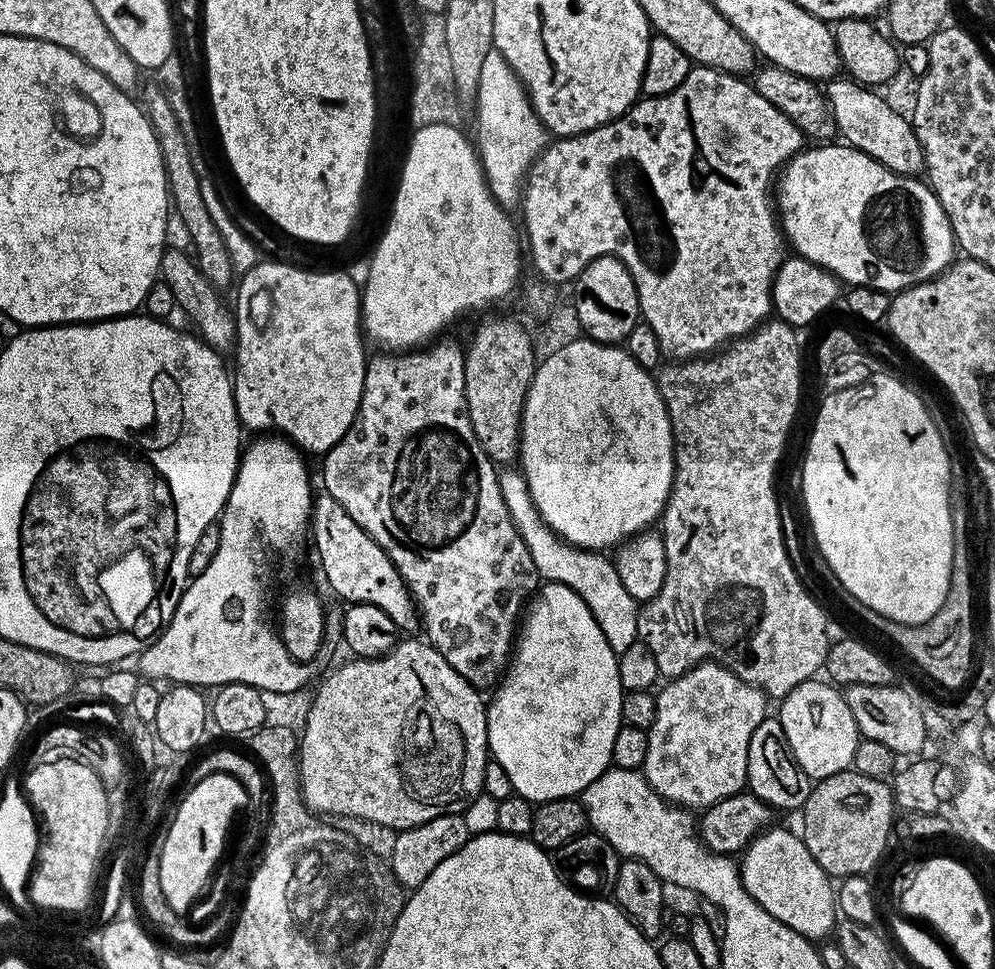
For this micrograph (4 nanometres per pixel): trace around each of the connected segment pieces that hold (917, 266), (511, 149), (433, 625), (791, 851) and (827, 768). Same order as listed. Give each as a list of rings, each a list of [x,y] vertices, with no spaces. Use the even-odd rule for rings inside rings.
[[[824,142],[819,146],[808,146],[796,153],[787,164],[784,165],[778,176],[778,183],[774,188],[774,204],[778,209],[778,223],[790,245],[791,251],[797,256],[814,262],[819,268],[824,268],[837,280],[848,286],[865,284],[871,288],[877,288],[889,294],[895,294],[910,288],[914,284],[920,284],[923,280],[932,280],[948,269],[953,263],[958,249],[956,239],[952,236],[952,227],[948,221],[946,210],[942,202],[932,193],[931,187],[923,179],[916,176],[900,176],[897,172],[891,172],[886,166],[879,164],[874,158],[847,143]]]
[[[493,50],[486,55],[486,60],[482,63],[481,77],[478,78],[474,104],[476,104],[474,144],[478,149],[480,163],[483,165],[484,177],[488,179],[488,188],[501,205],[509,206],[508,204],[514,203],[515,200],[517,203],[522,196],[528,169],[531,168],[532,161],[536,160],[540,153],[544,151],[549,143],[550,136],[544,127],[544,123],[536,117],[532,102],[529,100],[527,92],[524,91],[520,77],[512,71],[512,67],[504,61],[500,52]]]
[[[441,339],[439,342],[429,343],[427,346],[421,347],[419,350],[404,350],[399,354],[384,354],[388,356],[376,356],[367,361],[364,370],[364,389],[362,390],[362,398],[360,399],[360,409],[356,412],[354,422],[350,426],[350,430],[346,430],[346,434],[340,441],[334,445],[329,452],[323,453],[324,460],[324,488],[323,491],[334,498],[334,502],[338,502],[338,506],[342,506],[342,510],[346,510],[346,514],[350,514],[350,518],[354,518],[354,522],[358,522],[358,526],[362,526],[362,530],[366,530],[376,539],[378,546],[382,546],[382,550],[388,552],[388,556],[394,562],[394,566],[402,574],[402,578],[408,584],[408,591],[412,593],[412,598],[416,602],[419,619],[422,621],[422,632],[426,637],[427,643],[438,650],[438,654],[442,654],[442,658],[446,658],[446,662],[450,662],[450,666],[454,666],[454,670],[458,670],[458,674],[462,674],[462,678],[466,678],[466,682],[470,682],[477,690],[491,689],[493,685],[501,679],[502,673],[507,669],[510,663],[510,653],[514,648],[514,637],[518,632],[518,621],[522,616],[522,609],[525,607],[526,601],[537,591],[538,577],[536,575],[536,567],[534,566],[534,558],[530,558],[530,550],[526,550],[526,542],[522,542],[522,538],[518,534],[518,530],[514,526],[514,522],[510,518],[510,514],[506,510],[506,502],[502,502],[502,490],[498,486],[498,472],[494,467],[493,461],[482,450],[482,446],[478,442],[478,438],[472,429],[472,423],[468,417],[468,403],[466,402],[466,390],[464,389],[464,354],[465,349],[459,348],[450,341]]]
[[[769,827],[742,853],[740,877],[754,902],[758,902],[778,922],[813,942],[833,935],[838,923],[838,905],[833,881],[814,862],[803,839],[784,828]]]
[[[813,678],[794,686],[794,690],[790,690],[790,694],[779,701],[778,712],[788,749],[803,772],[813,781],[849,771],[853,767],[855,750],[862,739],[841,689],[821,680]]]

